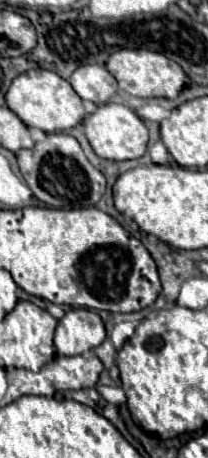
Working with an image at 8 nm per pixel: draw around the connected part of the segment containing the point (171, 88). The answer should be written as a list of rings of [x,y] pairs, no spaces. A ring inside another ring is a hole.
[[[118,50],[106,60],[106,68],[118,80],[118,86],[138,98],[176,98],[186,84],[184,70],[164,54],[152,50]]]

